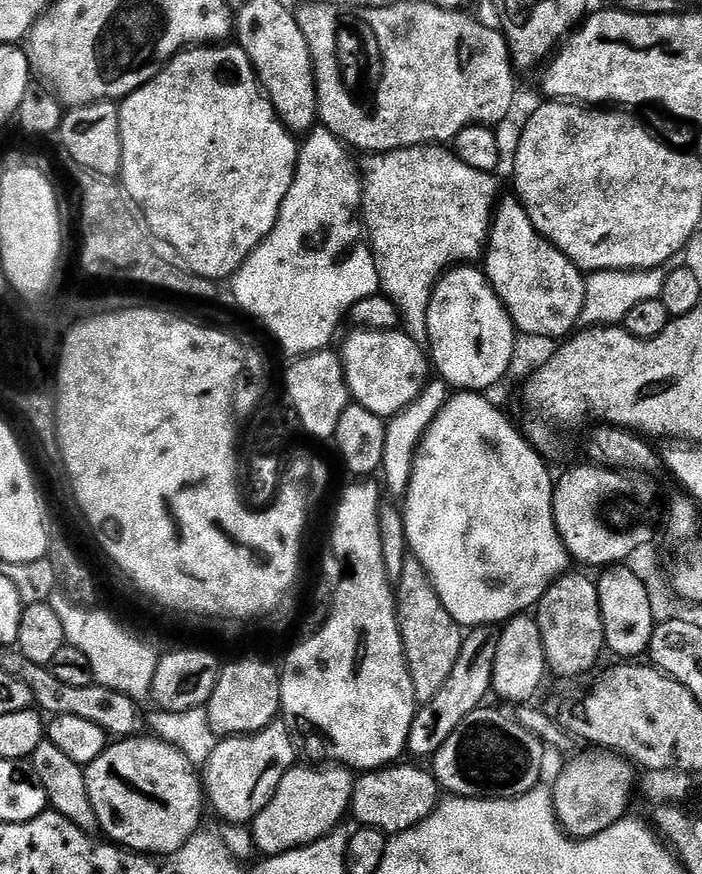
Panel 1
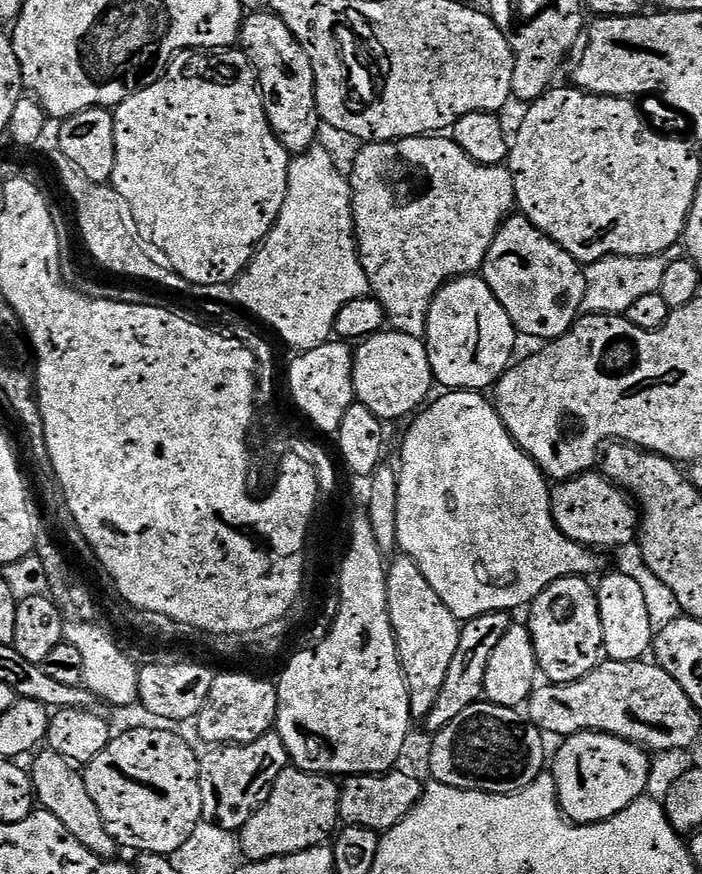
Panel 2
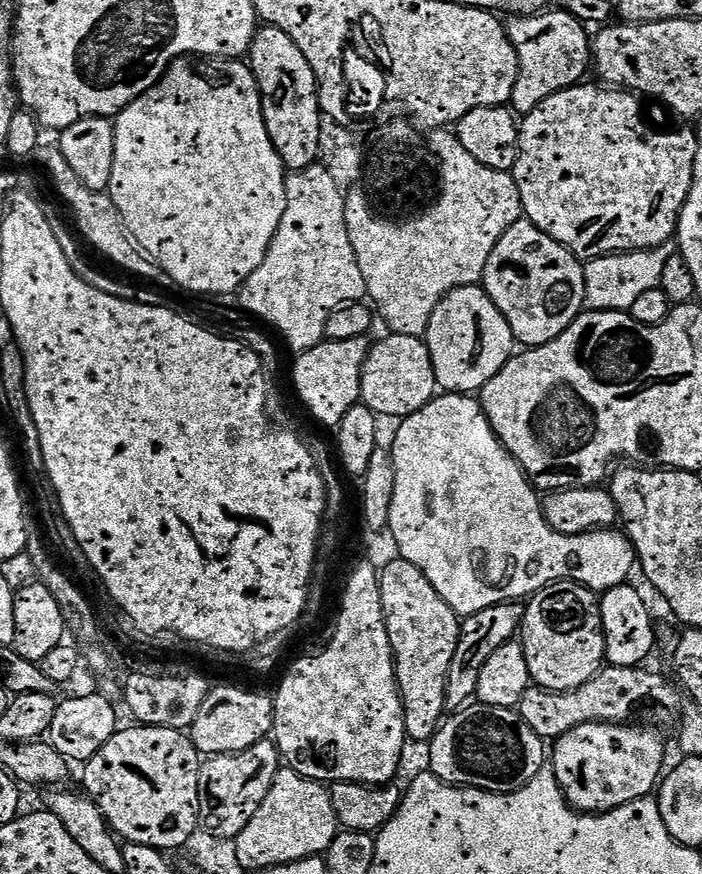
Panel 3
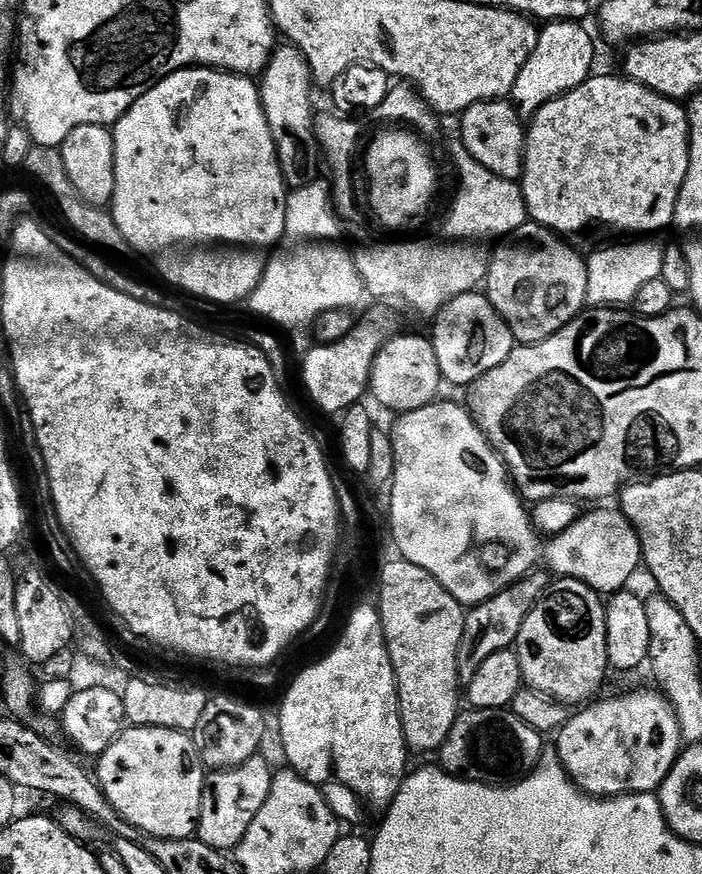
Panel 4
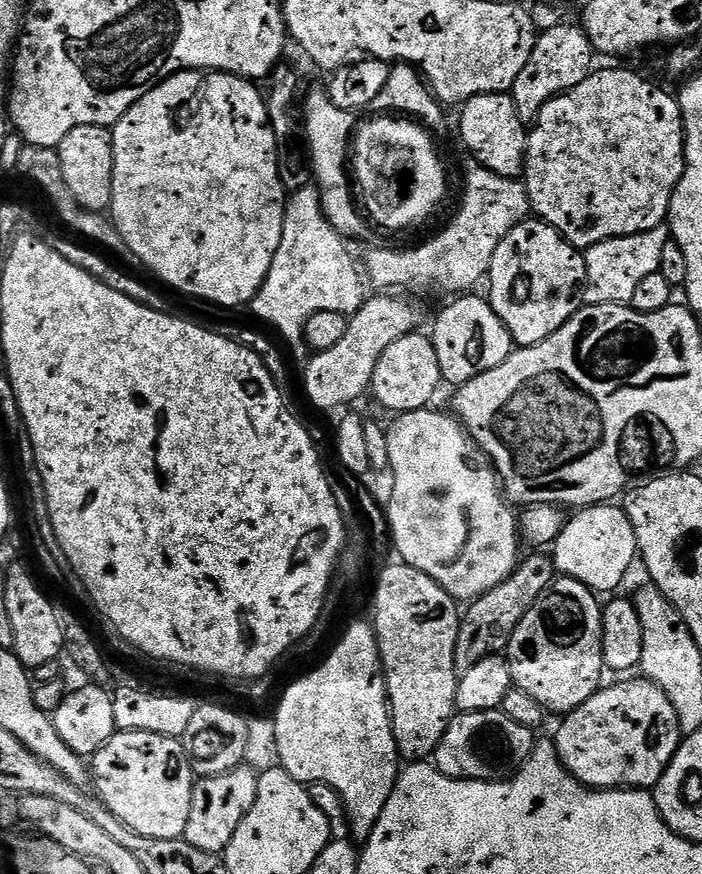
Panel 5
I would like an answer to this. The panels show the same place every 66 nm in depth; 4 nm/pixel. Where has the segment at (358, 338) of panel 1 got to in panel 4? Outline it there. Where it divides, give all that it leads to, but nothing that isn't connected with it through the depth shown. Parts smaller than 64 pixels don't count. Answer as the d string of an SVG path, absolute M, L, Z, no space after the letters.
M427 335L396 336L393 340L391 337L372 363L370 396L382 407L389 408L392 414L418 410L433 403L441 395L440 384L442 385L442 377L438 354L434 354L434 346Z

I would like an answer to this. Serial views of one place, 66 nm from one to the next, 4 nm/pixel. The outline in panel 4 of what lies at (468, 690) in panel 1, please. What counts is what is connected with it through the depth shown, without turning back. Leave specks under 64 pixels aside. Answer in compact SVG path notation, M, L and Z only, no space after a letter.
M533 571L519 583L502 590L494 598L467 609L462 642L458 646L458 678L461 685L467 686L470 682L474 682L474 674L478 674L482 662L486 662L490 654L507 652L515 645L518 634L522 630L522 622L526 622L530 610L534 610L534 606L549 591L549 573L540 571Z

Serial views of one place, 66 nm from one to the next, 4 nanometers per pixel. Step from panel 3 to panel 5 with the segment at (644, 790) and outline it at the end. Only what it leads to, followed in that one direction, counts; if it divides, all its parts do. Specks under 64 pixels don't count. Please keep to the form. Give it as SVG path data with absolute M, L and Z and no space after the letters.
M647 678L628 680L625 684L612 684L601 687L582 706L567 713L554 735L554 743L560 761L563 762L574 779L588 788L597 790L651 790L662 778L666 766L680 748L682 733L680 723L670 706L670 698L657 684Z

